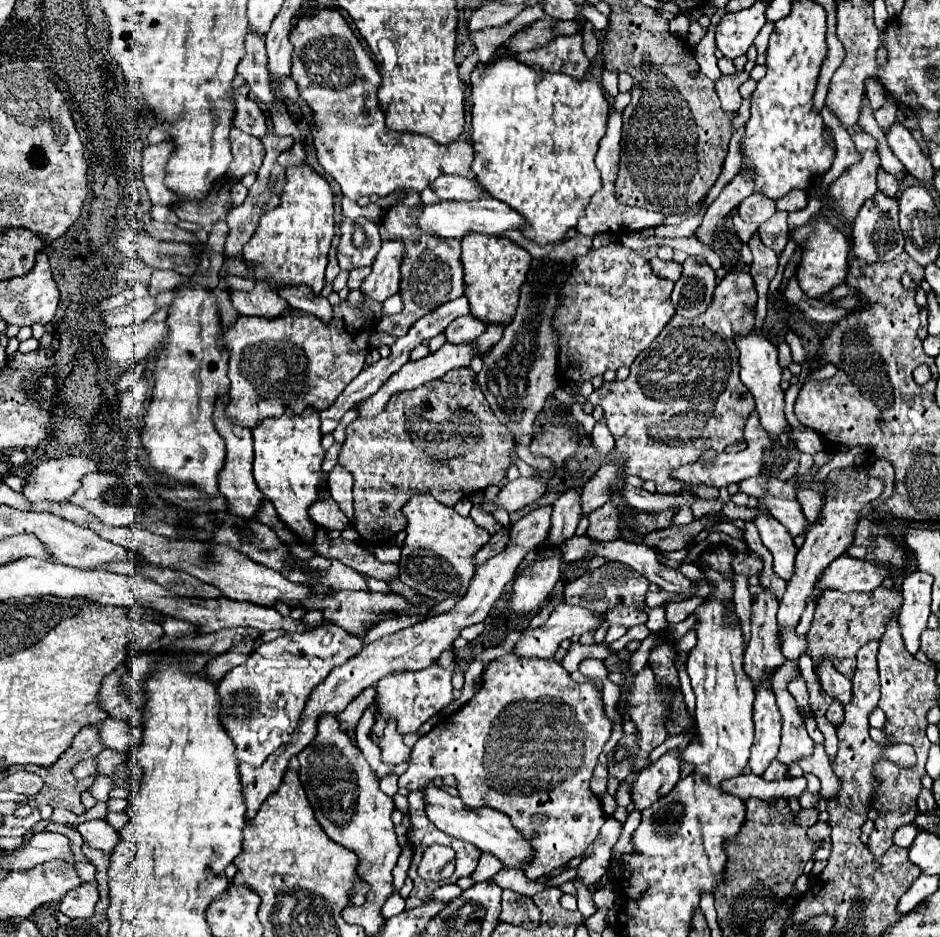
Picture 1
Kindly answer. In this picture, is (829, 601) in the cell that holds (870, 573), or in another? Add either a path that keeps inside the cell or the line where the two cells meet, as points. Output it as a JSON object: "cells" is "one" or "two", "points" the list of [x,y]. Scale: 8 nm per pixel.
{"cells":"two","points":[[804,636],[804,632],[807,632],[811,626],[818,598],[826,590],[839,590],[841,593],[860,593],[871,592],[882,585]]}

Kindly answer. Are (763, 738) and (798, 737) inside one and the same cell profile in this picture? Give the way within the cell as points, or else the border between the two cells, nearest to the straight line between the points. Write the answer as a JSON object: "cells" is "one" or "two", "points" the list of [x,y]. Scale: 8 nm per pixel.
{"cells":"two","points":[[770,680],[773,693],[776,697],[776,704],[778,705],[778,710],[781,714],[781,744],[780,749],[777,751],[775,761]]}

